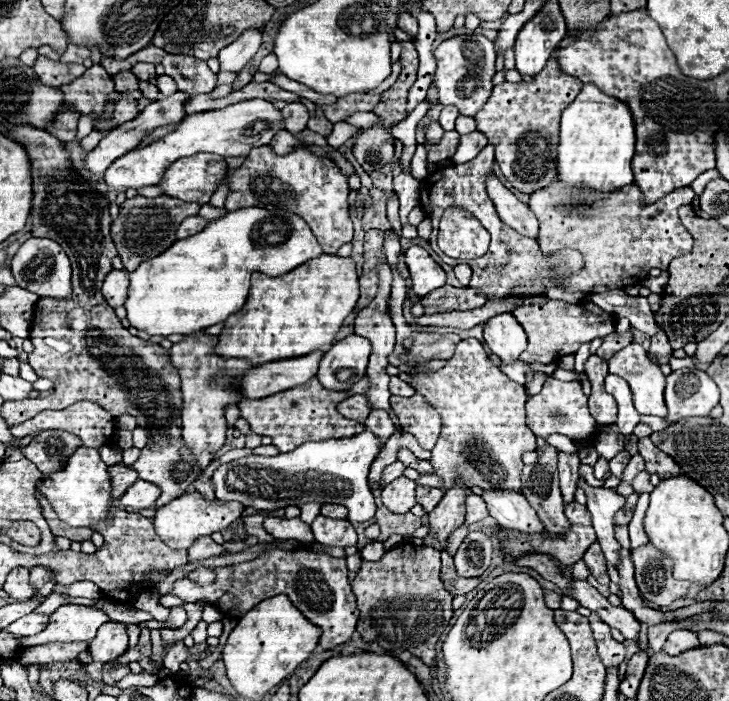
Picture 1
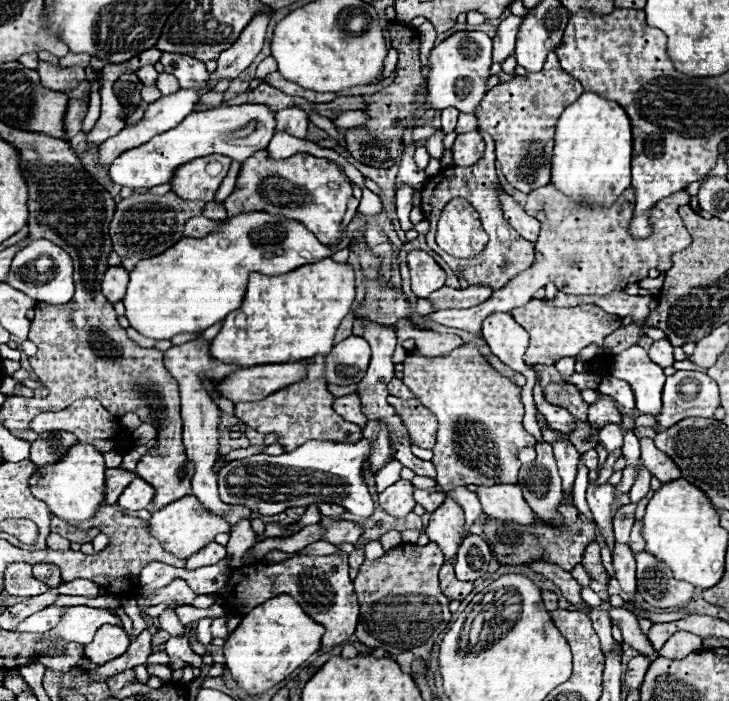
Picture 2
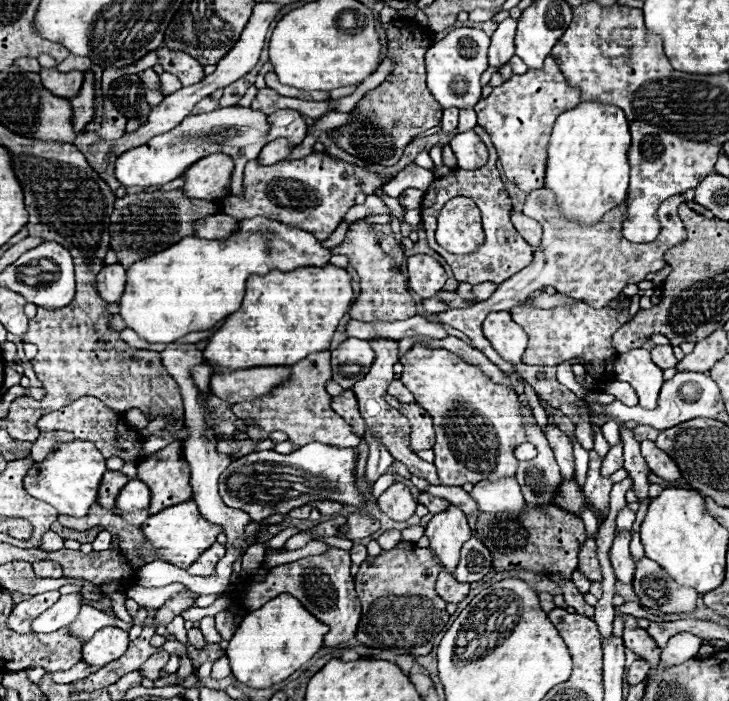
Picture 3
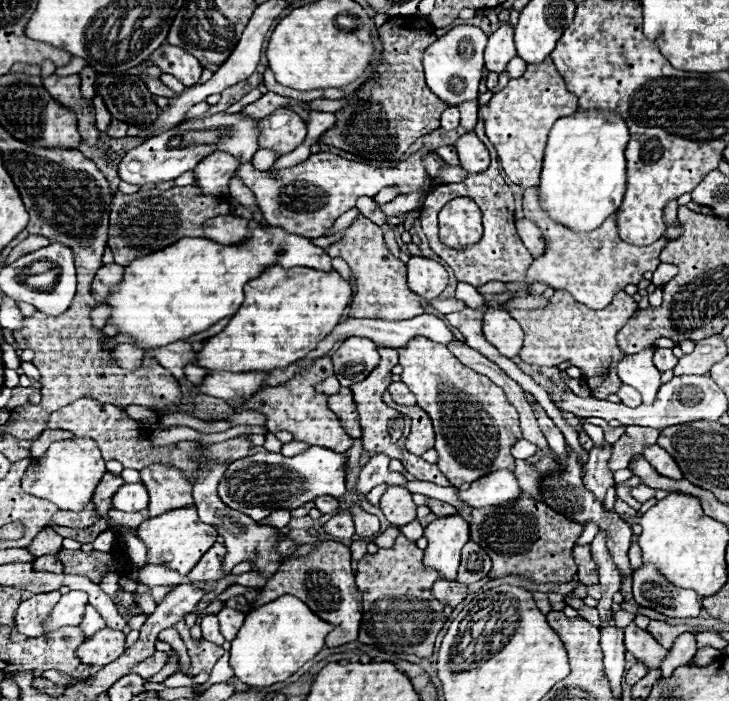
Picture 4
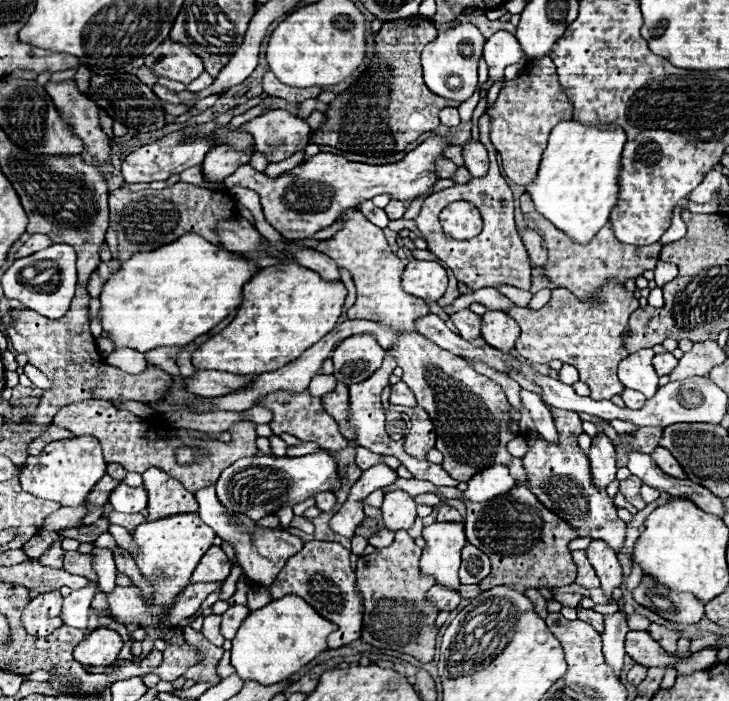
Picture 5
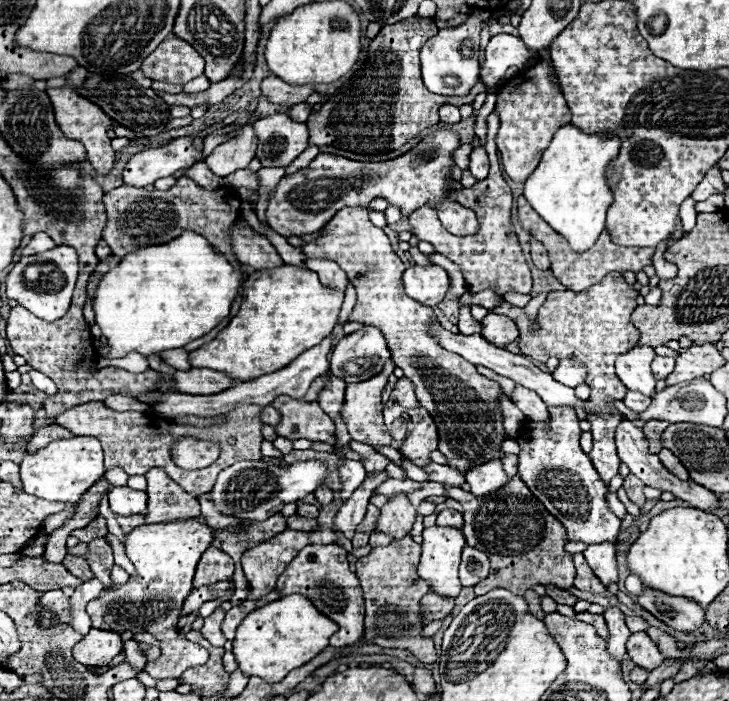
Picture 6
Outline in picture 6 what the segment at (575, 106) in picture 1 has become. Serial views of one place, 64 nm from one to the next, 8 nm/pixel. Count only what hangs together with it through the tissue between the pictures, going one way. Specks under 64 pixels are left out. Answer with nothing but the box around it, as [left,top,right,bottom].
[524,124,620,250]

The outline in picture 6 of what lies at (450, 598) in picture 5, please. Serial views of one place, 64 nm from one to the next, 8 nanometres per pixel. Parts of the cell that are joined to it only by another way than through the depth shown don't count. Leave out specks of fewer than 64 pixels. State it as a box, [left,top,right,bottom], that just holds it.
[422,592,456,622]

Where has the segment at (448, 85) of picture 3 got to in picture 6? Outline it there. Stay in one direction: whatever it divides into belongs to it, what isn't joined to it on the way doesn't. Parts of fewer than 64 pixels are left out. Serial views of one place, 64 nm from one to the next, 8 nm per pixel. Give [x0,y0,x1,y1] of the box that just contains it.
[420,10,488,96]

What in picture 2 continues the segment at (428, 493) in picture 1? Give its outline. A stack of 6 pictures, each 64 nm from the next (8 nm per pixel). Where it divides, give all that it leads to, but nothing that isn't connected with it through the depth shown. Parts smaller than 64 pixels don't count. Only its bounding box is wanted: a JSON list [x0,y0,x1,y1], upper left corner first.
[414,488,446,512]

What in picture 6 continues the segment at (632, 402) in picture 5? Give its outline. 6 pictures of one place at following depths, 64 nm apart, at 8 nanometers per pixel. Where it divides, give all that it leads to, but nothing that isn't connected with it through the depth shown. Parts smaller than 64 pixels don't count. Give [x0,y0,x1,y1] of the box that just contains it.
[624,390,652,412]

